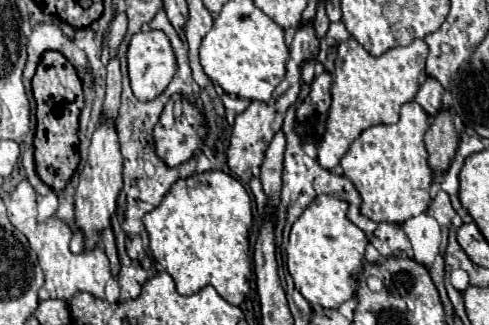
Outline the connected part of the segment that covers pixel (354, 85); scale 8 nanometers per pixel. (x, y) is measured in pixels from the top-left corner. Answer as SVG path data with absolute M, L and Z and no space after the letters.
M354 37L338 45L332 81L332 105L326 119L326 133L318 143L318 163L334 169L360 133L378 123L396 123L400 107L418 93L418 77L424 71L428 45L414 39L406 47L392 47L380 57L372 57Z

